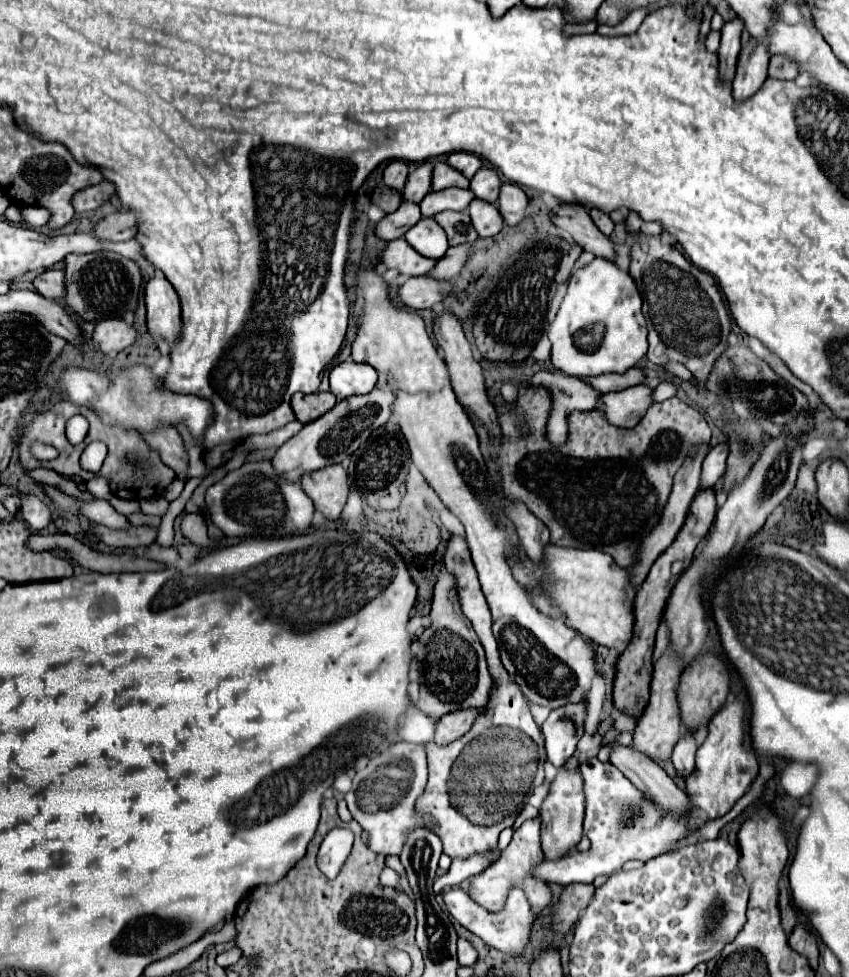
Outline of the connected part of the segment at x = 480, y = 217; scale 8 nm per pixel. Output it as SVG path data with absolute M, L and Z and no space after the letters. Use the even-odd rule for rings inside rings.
M473 199L469 203L469 215L471 215L473 227L477 229L479 237L493 237L503 227L503 219L501 219L497 207L487 201Z

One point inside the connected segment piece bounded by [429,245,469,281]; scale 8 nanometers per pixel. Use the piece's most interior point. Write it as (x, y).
(450, 264)

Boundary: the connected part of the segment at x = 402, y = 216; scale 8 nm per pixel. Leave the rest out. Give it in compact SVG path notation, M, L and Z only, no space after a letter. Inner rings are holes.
M403 201L401 207L399 207L395 213L385 215L385 217L377 223L375 235L377 235L379 239L383 239L383 241L399 239L399 237L403 237L403 233L405 233L407 229L411 229L419 219L421 219L419 205L413 205L413 203Z

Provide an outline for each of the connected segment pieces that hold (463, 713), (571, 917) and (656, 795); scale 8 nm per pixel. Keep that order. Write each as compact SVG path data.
M461 709L457 713L447 713L445 717L441 717L437 723L437 731L435 731L435 743L447 745L459 739L461 735L465 735L471 729L479 713L481 709Z
M573 883L563 887L559 901L555 903L551 911L551 929L557 935L565 935L571 931L571 927L577 923L579 913L587 907L589 899L593 897L595 887L593 885L583 885L583 883Z
M603 741L603 745L611 747L609 761L647 797L653 797L655 803L673 815L683 815L687 811L689 803L685 791L655 761L615 741Z

